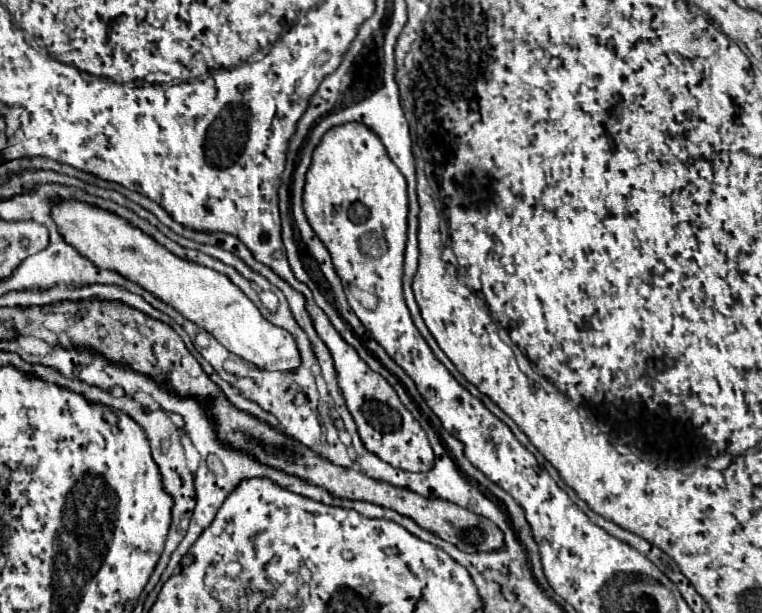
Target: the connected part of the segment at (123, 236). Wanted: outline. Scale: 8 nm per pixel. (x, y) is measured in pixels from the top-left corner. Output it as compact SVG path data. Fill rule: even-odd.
M76 199L54 201L50 213L58 225L58 233L62 233L64 241L82 253L82 257L138 283L160 301L172 305L186 319L212 333L216 341L244 361L266 371L296 371L302 363L294 337L286 329L266 321L258 307L226 275L174 257L174 253L162 249L162 245L152 237L146 237L138 227L122 221L116 213L98 209L96 205Z

